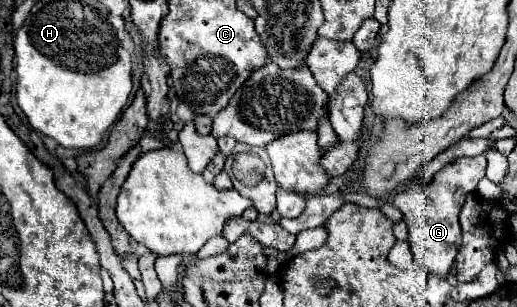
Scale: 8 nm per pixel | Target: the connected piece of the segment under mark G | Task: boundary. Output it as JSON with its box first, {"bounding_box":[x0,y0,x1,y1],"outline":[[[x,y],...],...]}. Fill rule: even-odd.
{"bounding_box":[390,154,486,280],"outline":[[[480,154],[474,158],[458,158],[446,164],[428,184],[412,186],[410,190],[390,198],[390,202],[404,214],[404,222],[408,224],[410,232],[408,244],[414,254],[414,260],[422,264],[428,272],[440,276],[442,280],[450,276],[454,258],[460,250],[462,228],[458,222],[458,214],[462,210],[466,194],[476,190],[484,174],[486,174],[486,156]]]}

